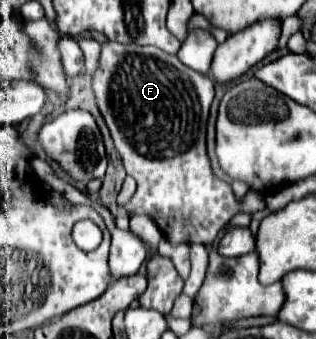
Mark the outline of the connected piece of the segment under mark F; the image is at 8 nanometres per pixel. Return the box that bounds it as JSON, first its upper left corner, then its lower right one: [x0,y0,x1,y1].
[92,41,264,243]

